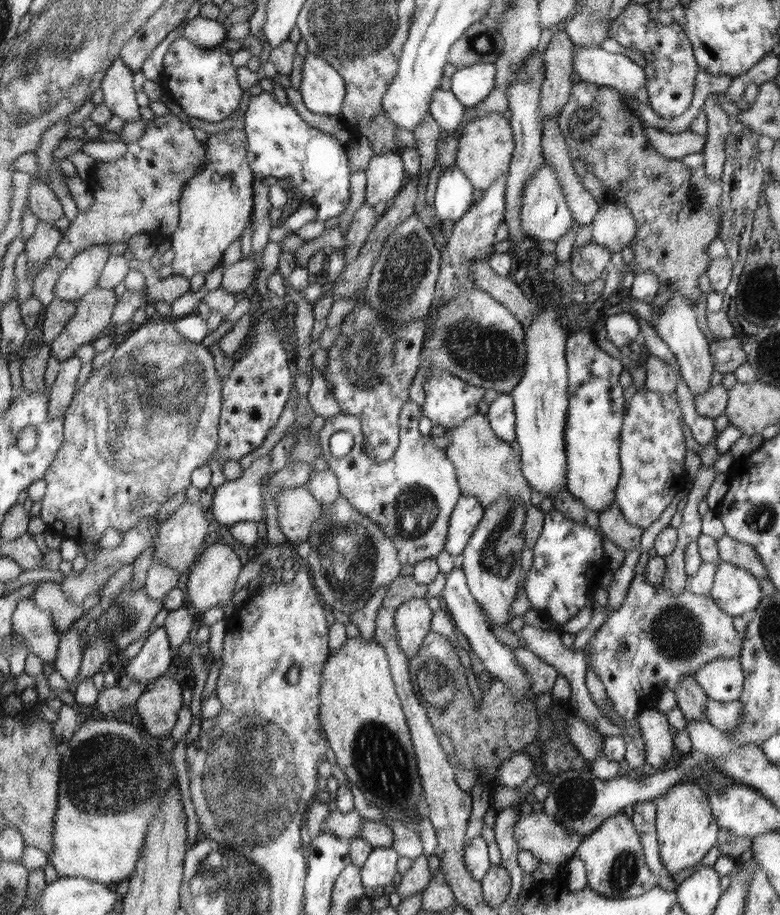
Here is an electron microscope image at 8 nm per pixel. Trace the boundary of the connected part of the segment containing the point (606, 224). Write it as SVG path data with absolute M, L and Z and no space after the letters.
M606 202L599 207L591 224L592 242L613 253L630 247L637 231L632 211L618 202Z

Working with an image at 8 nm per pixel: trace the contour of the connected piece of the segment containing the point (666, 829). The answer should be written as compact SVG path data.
M683 780L654 802L659 853L668 874L697 867L700 865L700 860L706 856L706 852L716 844L716 836L719 836L719 831L722 829L716 826L717 820L714 820L715 816L710 812L711 804L708 804L704 791L699 782Z

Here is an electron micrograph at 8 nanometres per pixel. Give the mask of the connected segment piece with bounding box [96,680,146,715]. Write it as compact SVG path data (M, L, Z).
M132 680L128 688L122 689L116 685L104 688L96 699L97 709L104 715L119 713L123 708L134 706L146 686Z

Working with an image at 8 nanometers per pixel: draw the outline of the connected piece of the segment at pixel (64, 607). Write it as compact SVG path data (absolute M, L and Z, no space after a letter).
M53 581L38 583L32 594L32 601L42 613L53 617L53 625L58 632L71 628L84 614L81 606L74 606L72 602L68 602L68 598L64 598L61 586Z

